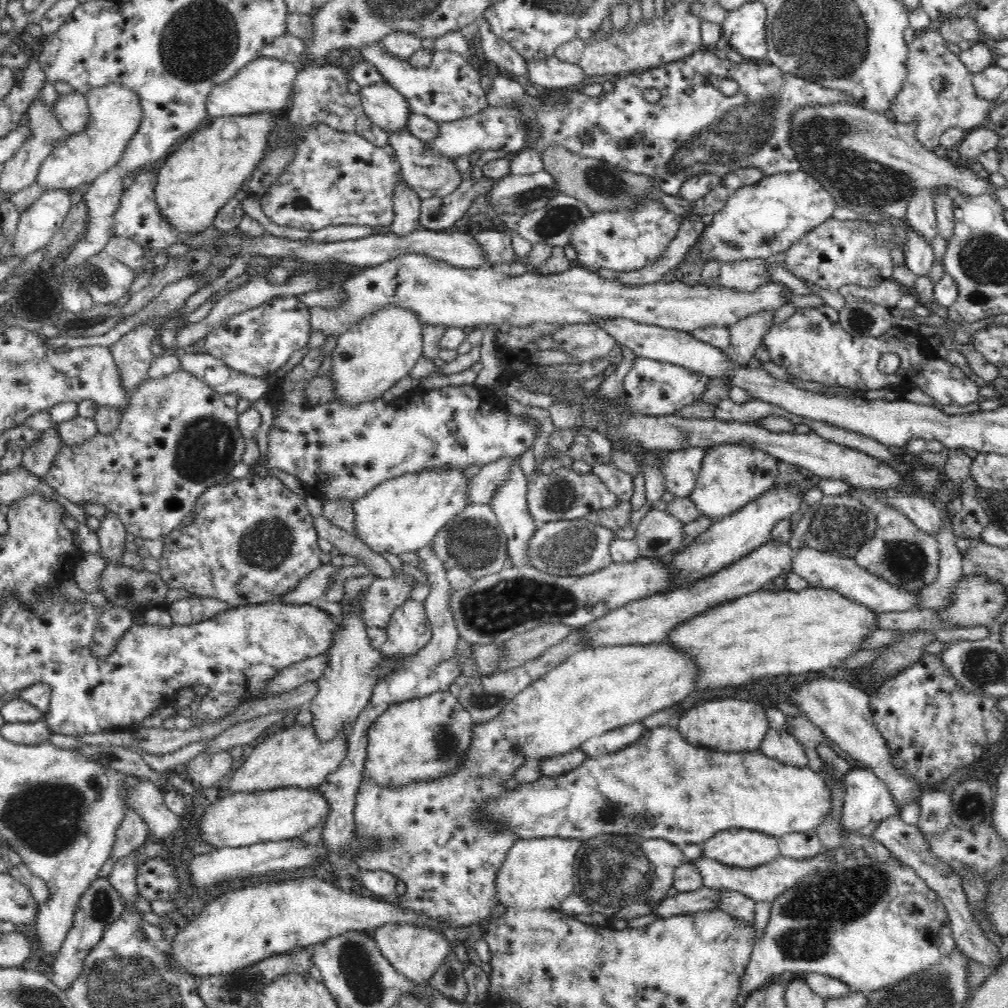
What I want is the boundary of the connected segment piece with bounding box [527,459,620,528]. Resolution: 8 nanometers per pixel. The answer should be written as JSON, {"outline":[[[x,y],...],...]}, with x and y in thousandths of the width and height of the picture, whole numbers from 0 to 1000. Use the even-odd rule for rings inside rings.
{"outline":[[[557,455],[551,459],[546,470],[535,466],[524,475],[523,503],[533,524],[543,518],[579,514],[583,509],[607,504],[614,498],[614,494],[603,486],[591,470],[574,470]]]}

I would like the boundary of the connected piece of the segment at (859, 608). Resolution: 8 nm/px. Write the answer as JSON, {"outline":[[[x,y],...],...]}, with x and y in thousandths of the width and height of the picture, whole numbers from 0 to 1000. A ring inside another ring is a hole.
{"outline":[[[803,582],[799,585],[764,586],[758,585],[740,589],[736,593],[724,595],[710,603],[702,604],[690,613],[671,621],[662,636],[675,648],[683,650],[694,661],[690,672],[689,685],[706,685],[719,681],[736,681],[748,679],[749,675],[774,669],[796,669],[831,663],[834,656],[854,643],[855,634],[872,623],[867,605],[835,591],[833,587],[814,582]]]}

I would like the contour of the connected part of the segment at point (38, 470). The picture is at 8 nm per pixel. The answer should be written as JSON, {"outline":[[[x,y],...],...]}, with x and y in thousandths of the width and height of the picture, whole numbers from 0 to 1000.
{"outline":[[[52,420],[52,423],[42,429],[38,433],[38,437],[34,437],[25,447],[23,447],[21,455],[21,463],[25,464],[34,472],[43,474],[50,466],[52,457],[65,441],[60,437],[58,429],[59,420]]]}

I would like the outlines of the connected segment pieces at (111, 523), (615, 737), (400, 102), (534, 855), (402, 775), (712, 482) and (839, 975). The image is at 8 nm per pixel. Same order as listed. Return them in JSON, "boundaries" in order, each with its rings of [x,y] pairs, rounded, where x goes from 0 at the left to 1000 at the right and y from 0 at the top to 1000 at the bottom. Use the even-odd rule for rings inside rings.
{"boundaries":[[[[105,506],[95,529],[101,553],[108,558],[119,560],[124,547],[123,538],[125,538],[126,529],[123,519],[110,506]]],[[[636,716],[617,720],[596,730],[583,733],[574,743],[579,745],[584,752],[591,752],[595,748],[615,744],[615,742],[623,740],[624,737],[633,735],[641,724]]],[[[385,81],[359,85],[355,94],[362,115],[384,133],[401,129],[405,124],[409,113],[405,98]]],[[[568,831],[514,832],[491,871],[495,896],[520,903],[556,903],[558,895],[568,886],[571,849],[576,840],[577,834]]],[[[446,685],[387,699],[365,724],[360,774],[393,782],[446,768],[462,754],[470,718]]],[[[712,440],[701,445],[685,494],[696,510],[708,519],[738,504],[769,482],[773,456],[757,446],[739,440]]],[[[850,846],[847,851],[833,849],[819,865],[802,867],[793,876],[770,888],[765,895],[763,914],[755,931],[749,934],[734,976],[737,990],[779,967],[792,969],[802,964],[823,967],[843,978],[847,984],[863,986],[897,974],[942,946],[949,937],[929,883],[923,883],[910,864],[892,855],[890,850],[882,854],[874,857],[856,846]]]]}

